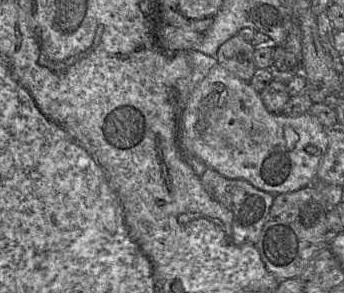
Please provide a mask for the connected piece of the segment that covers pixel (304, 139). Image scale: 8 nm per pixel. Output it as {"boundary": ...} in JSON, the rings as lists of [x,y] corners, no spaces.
{"boundary":[[[216,64],[190,94],[178,127],[178,145],[186,156],[195,156],[207,168],[229,179],[243,179],[257,189],[277,195],[297,191],[316,180],[319,163],[328,148],[322,123],[309,112],[296,117],[269,112],[256,91],[246,82]]]}

